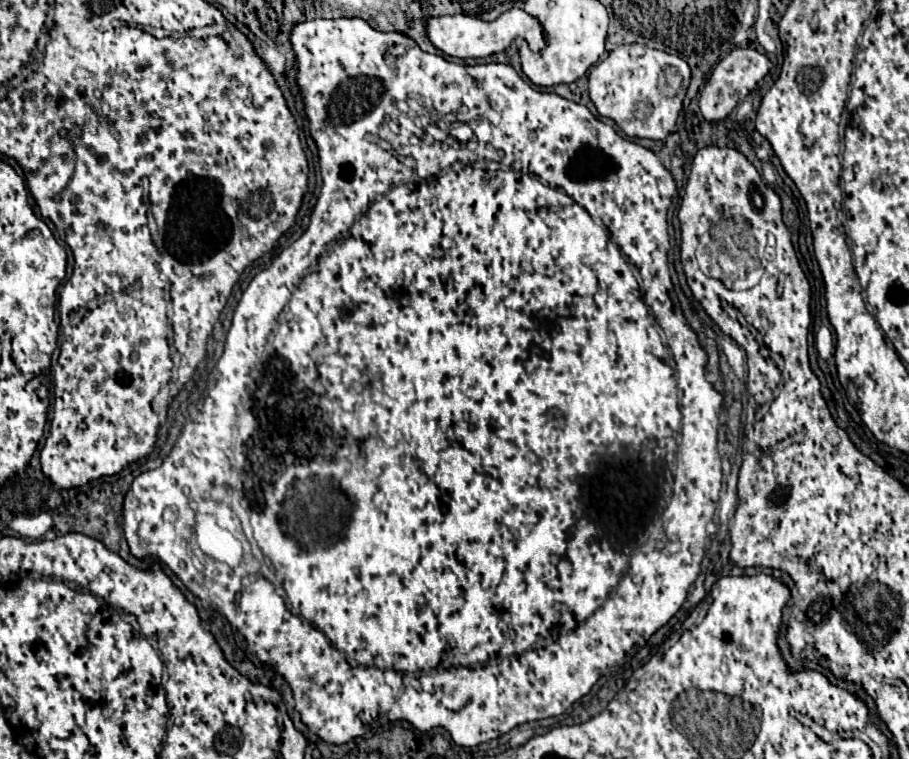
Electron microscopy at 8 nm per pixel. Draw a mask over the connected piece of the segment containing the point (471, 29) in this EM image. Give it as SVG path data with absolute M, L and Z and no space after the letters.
M468 14L426 18L428 40L454 58L482 58L480 20Z

